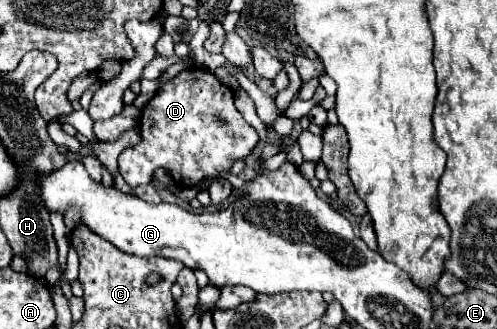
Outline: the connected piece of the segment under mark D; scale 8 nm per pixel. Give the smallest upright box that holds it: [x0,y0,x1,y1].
[118,68,258,188]

